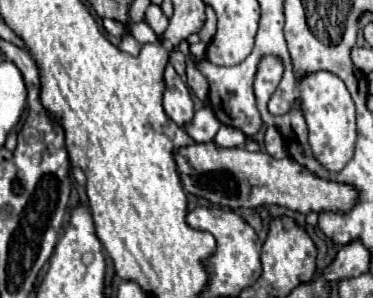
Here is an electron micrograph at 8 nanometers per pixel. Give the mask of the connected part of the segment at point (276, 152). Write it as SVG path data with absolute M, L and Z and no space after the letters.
M269 127L265 133L265 151L275 159L283 159L287 155L285 147L283 147L283 139L281 139L279 131L273 127Z

